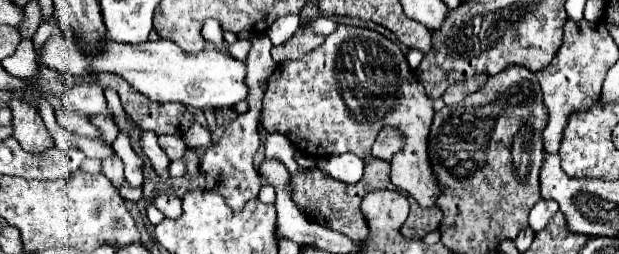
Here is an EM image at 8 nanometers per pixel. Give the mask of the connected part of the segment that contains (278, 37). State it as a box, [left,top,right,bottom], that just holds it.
[268,16,300,46]

